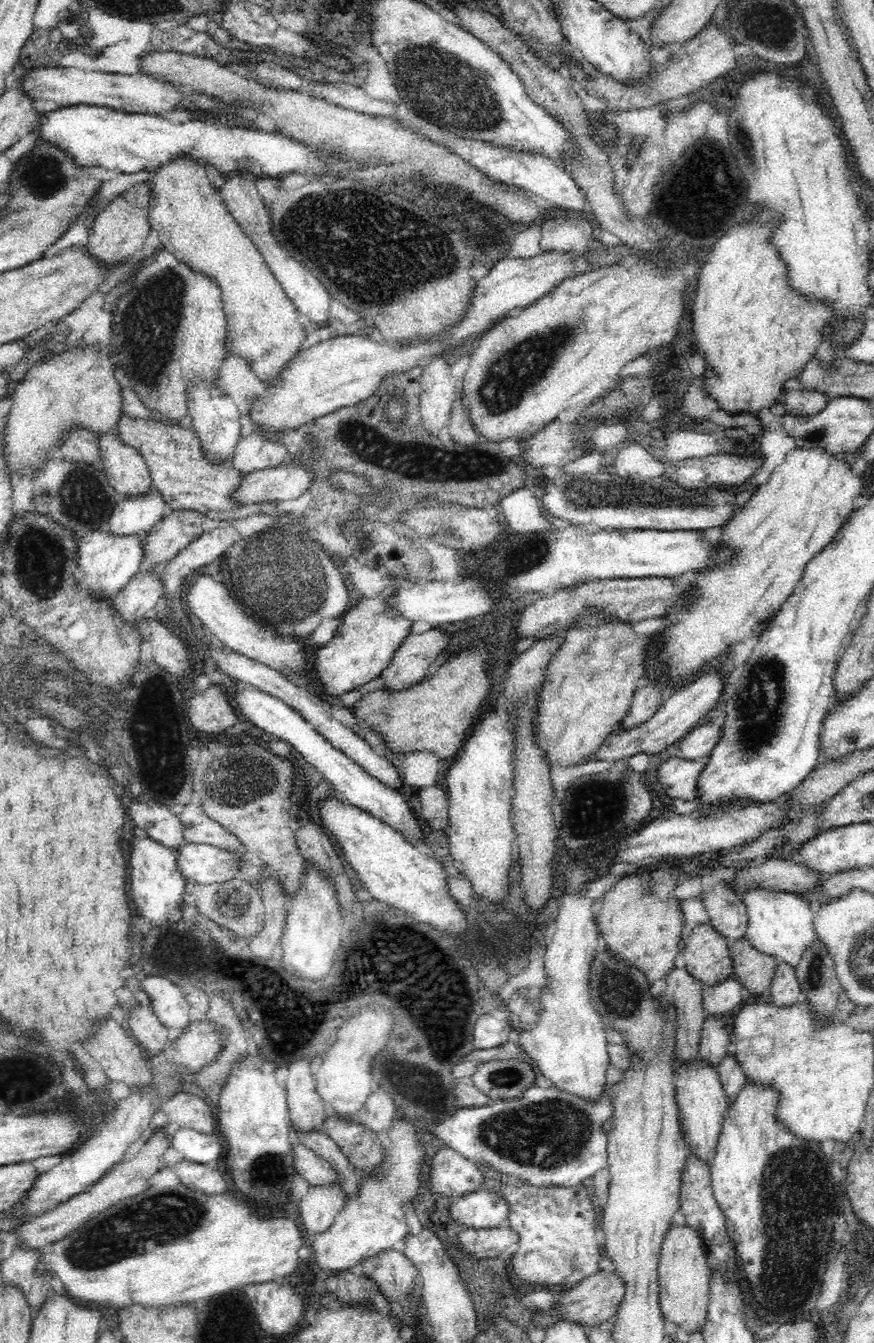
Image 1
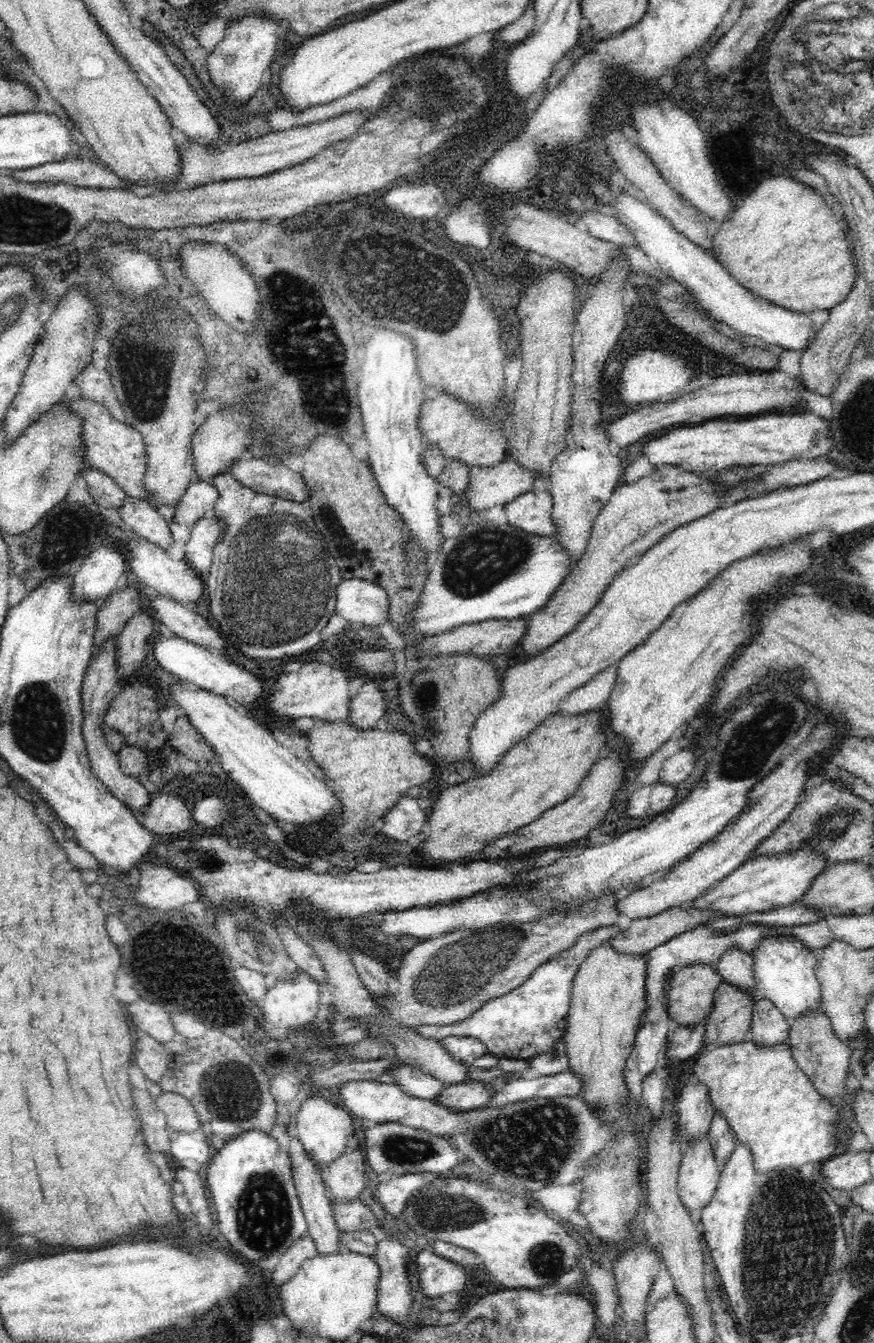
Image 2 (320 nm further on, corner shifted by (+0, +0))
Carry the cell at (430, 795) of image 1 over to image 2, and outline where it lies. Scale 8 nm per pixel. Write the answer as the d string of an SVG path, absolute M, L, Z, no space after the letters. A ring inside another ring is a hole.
M402 796L399 802L383 817L381 832L390 840L408 842L416 836L428 820L426 812L418 806L420 797Z

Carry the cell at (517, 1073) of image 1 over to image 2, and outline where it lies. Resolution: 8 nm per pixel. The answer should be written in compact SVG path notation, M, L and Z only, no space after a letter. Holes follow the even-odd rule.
M482 1081L460 1082L446 1085L432 1102L446 1106L448 1110L472 1110L486 1107L488 1101L494 1097L494 1090L486 1092Z

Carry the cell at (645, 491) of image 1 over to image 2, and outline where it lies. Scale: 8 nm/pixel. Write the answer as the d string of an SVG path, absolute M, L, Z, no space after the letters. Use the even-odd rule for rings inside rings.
M533 490L519 494L504 505L506 522L528 534L550 536L557 526L552 522L552 495L549 490Z

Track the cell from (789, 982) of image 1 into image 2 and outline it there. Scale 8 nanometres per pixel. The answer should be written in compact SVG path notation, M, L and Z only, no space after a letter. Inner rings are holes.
M758 999L752 1008L750 1039L759 1046L774 1046L789 1038L790 1025L771 1000Z

